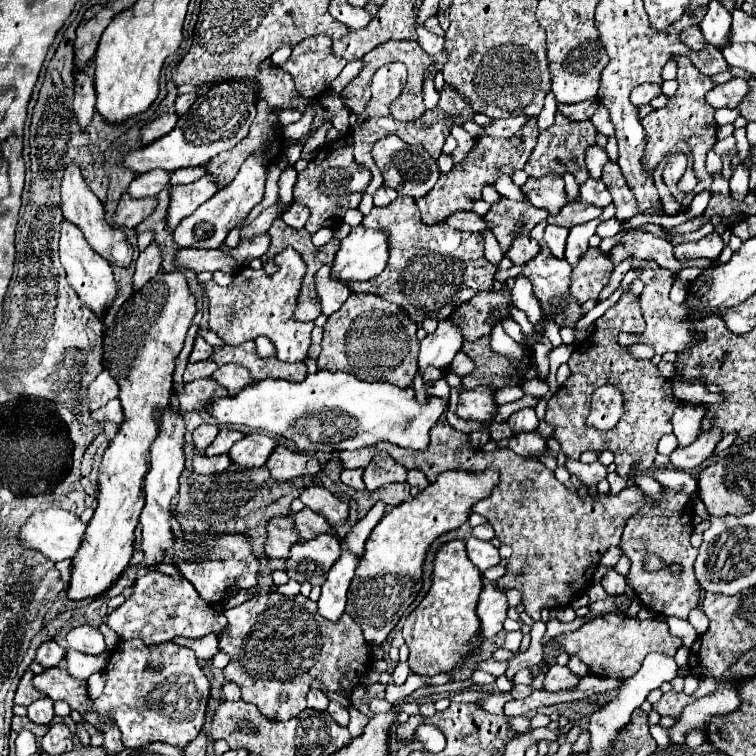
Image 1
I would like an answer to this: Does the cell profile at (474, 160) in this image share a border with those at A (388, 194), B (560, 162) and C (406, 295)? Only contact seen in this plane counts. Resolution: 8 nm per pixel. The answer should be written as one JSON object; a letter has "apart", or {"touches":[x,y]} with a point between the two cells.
{"A":"apart","B":{"touches":[533,149]},"C":{"touches":[421,218]}}

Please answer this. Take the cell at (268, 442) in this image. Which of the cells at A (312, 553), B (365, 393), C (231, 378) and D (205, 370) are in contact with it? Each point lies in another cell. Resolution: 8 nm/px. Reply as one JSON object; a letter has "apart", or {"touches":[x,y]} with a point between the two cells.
{"A":"apart","B":{"touches":[265,433]},"C":"apart","D":"apart"}

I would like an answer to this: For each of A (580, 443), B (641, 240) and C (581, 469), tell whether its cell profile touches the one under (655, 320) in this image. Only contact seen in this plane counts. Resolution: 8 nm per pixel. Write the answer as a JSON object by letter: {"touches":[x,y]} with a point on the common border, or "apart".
{"A":{"touches":[630,333]},"B":{"touches":[653,261]},"C":"apart"}

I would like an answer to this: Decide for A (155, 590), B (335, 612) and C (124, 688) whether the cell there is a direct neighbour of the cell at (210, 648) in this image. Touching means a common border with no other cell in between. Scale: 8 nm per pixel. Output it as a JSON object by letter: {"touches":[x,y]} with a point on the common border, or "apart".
{"A":{"touches":[196,638]},"B":"apart","C":{"touches":[190,649]}}

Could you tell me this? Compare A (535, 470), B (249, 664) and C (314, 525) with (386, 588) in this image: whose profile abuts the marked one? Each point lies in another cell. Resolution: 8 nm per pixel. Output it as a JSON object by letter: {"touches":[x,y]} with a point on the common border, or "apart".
{"A":{"touches":[474,471]},"B":{"touches":[359,627]},"C":"apart"}

